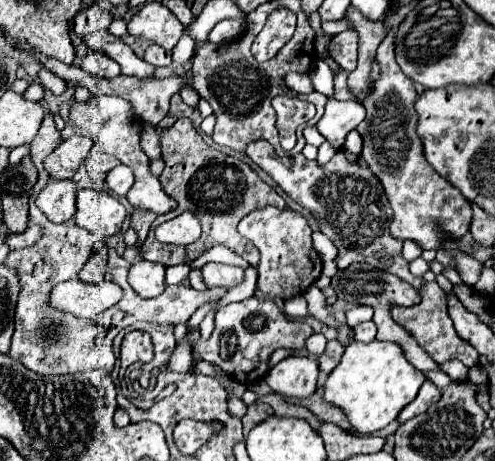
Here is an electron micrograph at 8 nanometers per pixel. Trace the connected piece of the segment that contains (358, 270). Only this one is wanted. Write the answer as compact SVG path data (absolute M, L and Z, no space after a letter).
M350 264L344 270L338 270L332 278L330 278L330 286L336 290L340 300L352 302L352 304L368 304L374 308L374 324L378 326L378 334L376 340L382 342L394 342L398 346L402 346L404 356L410 364L414 364L416 370L438 370L438 364L418 346L418 342L414 342L414 338L410 338L410 334L406 330L402 330L402 326L398 326L392 316L390 310L394 306L414 306L420 302L420 294L406 282L402 282L398 276L388 274L384 270L378 270L370 264Z

